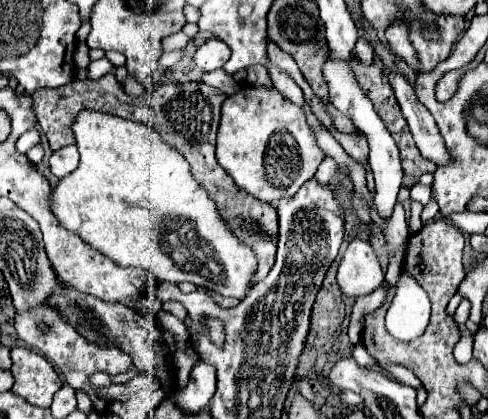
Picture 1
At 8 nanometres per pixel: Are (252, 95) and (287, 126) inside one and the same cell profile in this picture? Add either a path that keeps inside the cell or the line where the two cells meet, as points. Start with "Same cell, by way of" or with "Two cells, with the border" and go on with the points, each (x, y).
Same cell, by way of (265, 98)

